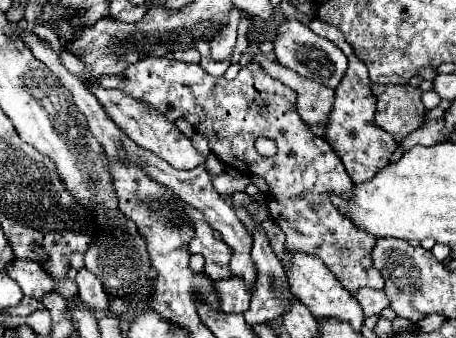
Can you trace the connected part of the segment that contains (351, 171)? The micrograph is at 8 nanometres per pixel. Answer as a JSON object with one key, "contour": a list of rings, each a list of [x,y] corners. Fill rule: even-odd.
{"contour":[[[313,19],[309,23],[309,29],[313,33],[333,41],[349,59],[349,69],[345,73],[345,79],[341,79],[339,87],[335,89],[335,107],[325,125],[325,137],[327,137],[327,143],[333,147],[333,151],[337,151],[339,159],[343,161],[351,181],[363,183],[363,181],[371,179],[375,171],[379,171],[381,167],[385,167],[389,163],[393,151],[397,149],[397,143],[395,143],[395,139],[391,139],[391,135],[387,135],[383,129],[373,125],[377,99],[371,93],[371,81],[367,75],[367,67],[355,57],[355,53],[351,51],[351,45],[343,39],[343,33],[319,19]]]}

